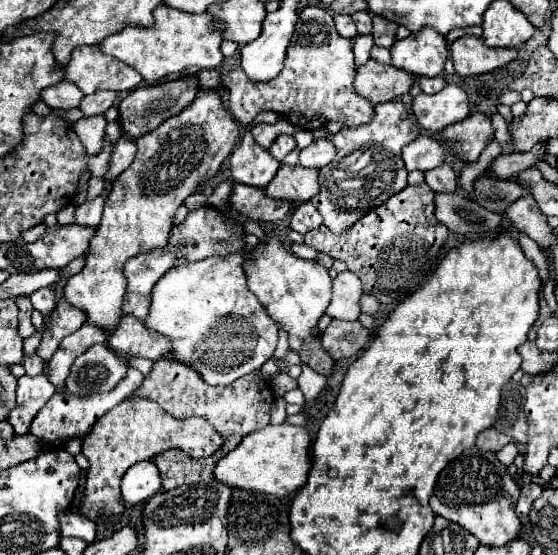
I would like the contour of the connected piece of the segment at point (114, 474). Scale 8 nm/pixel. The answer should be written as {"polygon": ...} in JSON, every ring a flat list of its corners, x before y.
{"polygon":[[128,396,124,402,106,412,106,416,102,416,94,424,92,432,82,440,82,454,88,458,90,470,86,476,84,502,80,510,94,522,98,522,98,516,104,522,104,514,108,522,114,522,124,510,124,502,120,498,120,482,130,466,142,460,152,460,156,454,170,448,180,448,192,458,204,458,222,448,222,444,222,436,208,420,198,416,178,420,164,412,154,400]]}

